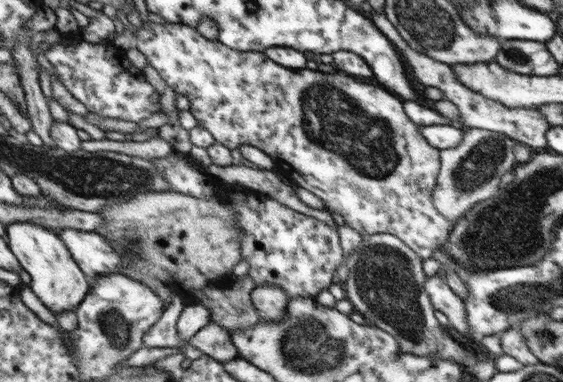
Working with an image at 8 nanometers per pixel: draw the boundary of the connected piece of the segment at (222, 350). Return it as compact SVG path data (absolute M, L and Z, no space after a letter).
M212 318L209 319L207 326L190 338L189 345L199 348L204 354L210 355L220 363L240 357L239 350L231 341L230 333L219 323L215 324Z

